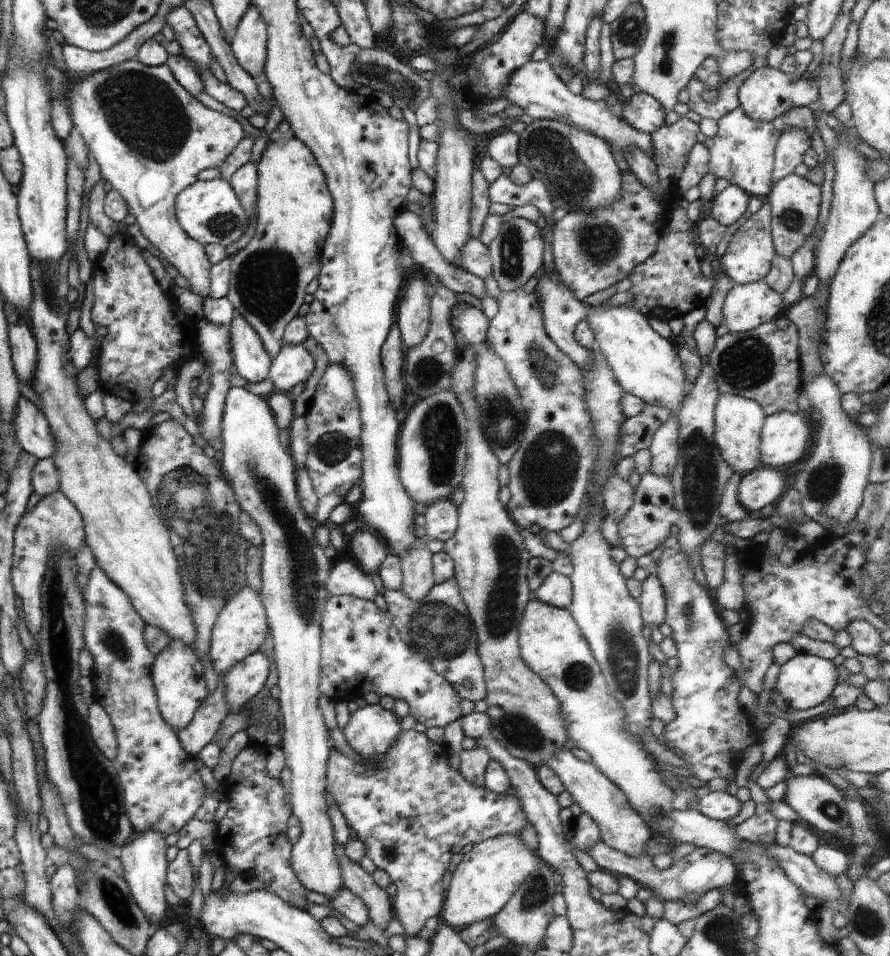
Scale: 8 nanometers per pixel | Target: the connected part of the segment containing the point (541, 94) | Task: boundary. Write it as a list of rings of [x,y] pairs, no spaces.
[[[530,60],[526,64],[522,64],[520,68],[516,68],[516,72],[510,76],[508,86],[506,86],[501,98],[505,98],[511,104],[522,108],[523,112],[534,120],[556,120],[556,122],[562,122],[568,126],[576,126],[578,130],[590,132],[590,134],[604,139],[611,150],[616,150],[620,154],[624,155],[624,152],[628,152],[628,148],[640,148],[653,159],[654,148],[652,148],[651,134],[636,130],[624,120],[610,114],[605,100],[594,102],[582,95],[574,95],[566,83],[560,80],[547,60]]]

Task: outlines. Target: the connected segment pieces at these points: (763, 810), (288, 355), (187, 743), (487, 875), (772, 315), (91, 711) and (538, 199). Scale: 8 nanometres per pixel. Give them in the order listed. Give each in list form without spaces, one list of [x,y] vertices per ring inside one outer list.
[[[748,779],[746,788],[750,790],[751,798],[756,804],[754,815],[736,827],[736,832],[742,840],[752,844],[774,843],[778,819],[774,816],[770,798],[758,783]]]
[[[286,344],[281,348],[280,354],[272,359],[268,377],[275,390],[285,393],[290,392],[296,384],[304,384],[314,372],[314,368],[314,358],[304,344]]]
[[[223,674],[218,676],[216,690],[209,694],[196,709],[193,719],[177,733],[182,748],[197,758],[199,752],[212,742],[224,717],[229,713],[224,694]]]
[[[502,834],[475,844],[470,851],[464,852],[452,873],[450,888],[445,890],[446,898],[439,914],[441,922],[460,931],[473,922],[492,919],[541,862],[539,855],[534,855],[520,835]]]
[[[763,280],[743,285],[734,283],[722,306],[722,325],[719,329],[721,332],[739,333],[758,328],[760,324],[770,322],[783,313],[782,300],[782,294],[778,294]]]
[[[95,701],[88,705],[87,723],[96,746],[103,751],[104,756],[108,760],[116,758],[119,752],[118,735],[112,726],[111,715],[107,713],[105,707]]]
[[[502,174],[489,185],[488,194],[490,194],[490,202],[504,204],[513,209],[515,206],[524,206],[524,204],[532,204],[538,208],[546,220],[546,232],[542,236],[544,238],[543,266],[546,270],[555,270],[551,236],[552,227],[556,222],[553,214],[557,206],[552,202],[540,180],[532,179],[528,184],[517,185],[510,180],[509,176]]]

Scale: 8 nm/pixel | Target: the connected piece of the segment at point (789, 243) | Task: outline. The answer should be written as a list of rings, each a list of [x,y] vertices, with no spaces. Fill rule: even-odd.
[[[789,174],[771,185],[767,196],[771,208],[771,237],[775,252],[790,260],[808,238],[812,238],[819,222],[821,207],[821,186],[812,184],[806,178]]]

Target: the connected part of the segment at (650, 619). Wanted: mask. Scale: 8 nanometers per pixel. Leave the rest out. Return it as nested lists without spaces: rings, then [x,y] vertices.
[[[649,573],[643,580],[636,602],[640,606],[644,625],[656,628],[664,623],[666,596],[656,573]]]

